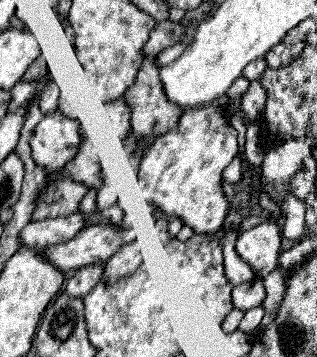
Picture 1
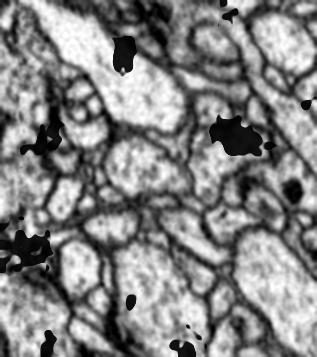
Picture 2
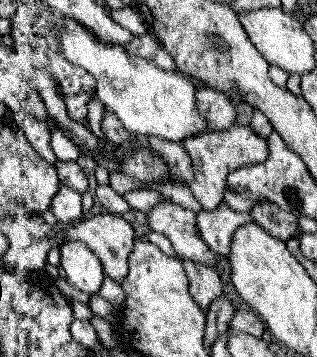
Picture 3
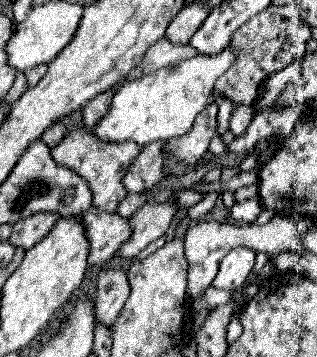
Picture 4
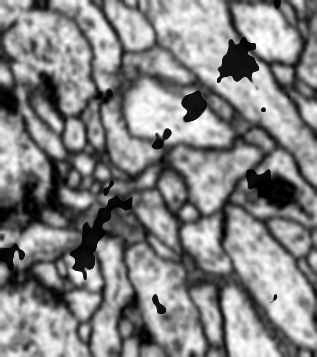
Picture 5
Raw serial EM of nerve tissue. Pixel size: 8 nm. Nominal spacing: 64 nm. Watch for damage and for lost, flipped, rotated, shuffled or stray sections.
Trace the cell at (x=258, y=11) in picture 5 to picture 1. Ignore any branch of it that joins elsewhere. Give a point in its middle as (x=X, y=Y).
(x=5, y=61)

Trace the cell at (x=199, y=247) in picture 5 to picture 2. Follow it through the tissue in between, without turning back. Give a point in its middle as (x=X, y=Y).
(x=223, y=225)

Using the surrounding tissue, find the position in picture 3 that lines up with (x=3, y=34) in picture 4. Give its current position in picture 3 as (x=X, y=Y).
(x=313, y=34)

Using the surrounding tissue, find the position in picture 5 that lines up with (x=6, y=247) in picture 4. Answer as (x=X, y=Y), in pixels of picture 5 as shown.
(x=310, y=247)

